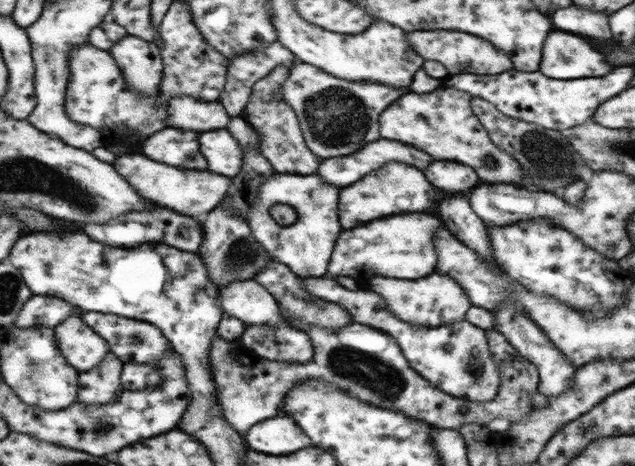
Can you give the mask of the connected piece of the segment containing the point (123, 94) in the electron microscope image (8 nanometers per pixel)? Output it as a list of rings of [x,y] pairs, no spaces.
[[[90,44],[76,46],[68,54],[70,78],[66,86],[64,109],[72,121],[92,126],[105,133],[106,138],[119,137],[136,130],[142,141],[154,132],[168,128],[168,102],[156,101],[156,95],[136,93],[124,81],[124,75],[108,51]]]

